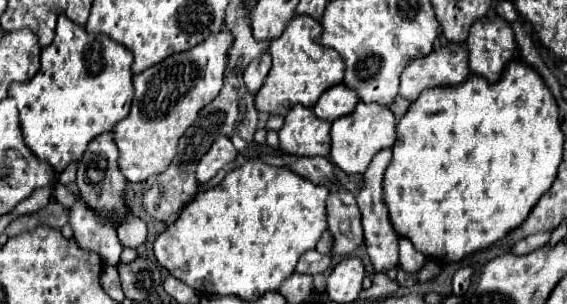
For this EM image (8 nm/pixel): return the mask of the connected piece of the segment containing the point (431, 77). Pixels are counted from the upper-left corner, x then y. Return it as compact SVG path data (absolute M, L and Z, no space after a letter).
M444 45L434 49L428 57L412 61L400 79L400 95L408 101L414 101L428 87L444 87L444 85L460 85L470 75L468 69L468 49L466 45Z

